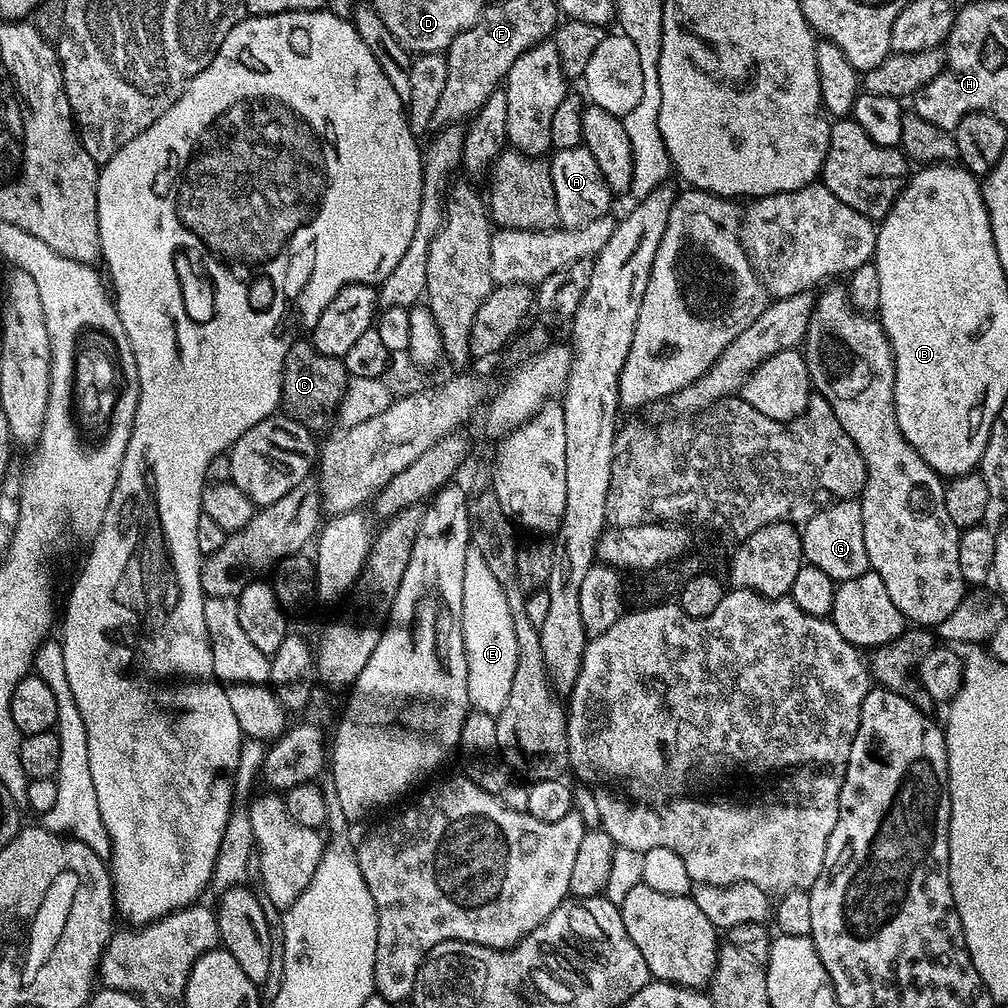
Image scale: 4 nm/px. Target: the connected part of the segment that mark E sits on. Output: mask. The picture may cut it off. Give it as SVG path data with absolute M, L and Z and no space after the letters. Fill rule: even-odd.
M473 546L466 550L466 574L462 574L462 634L468 703L477 712L497 717L502 706L506 706L506 697L514 682L514 670L518 667L518 641L514 635L514 618L510 618L505 591L494 578L493 571L489 571L481 551Z

